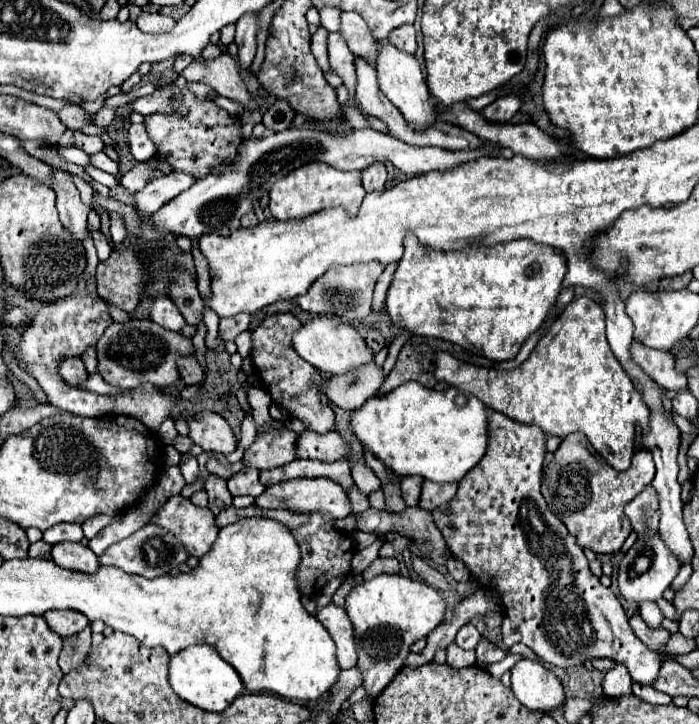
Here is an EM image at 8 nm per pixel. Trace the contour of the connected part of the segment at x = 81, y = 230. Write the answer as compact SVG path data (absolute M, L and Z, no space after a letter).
M62 168L54 170L54 190L58 196L58 214L60 214L60 222L62 226L78 240L84 242L84 238L88 236L88 228L86 228L86 216L90 212L88 206L82 204L80 200L80 192L76 190L70 174Z

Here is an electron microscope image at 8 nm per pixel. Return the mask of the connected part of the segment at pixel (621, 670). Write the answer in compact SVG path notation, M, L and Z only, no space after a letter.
M616 664L610 672L606 672L602 688L604 688L604 694L608 698L628 696L632 692L632 678L630 678L626 666L624 664Z

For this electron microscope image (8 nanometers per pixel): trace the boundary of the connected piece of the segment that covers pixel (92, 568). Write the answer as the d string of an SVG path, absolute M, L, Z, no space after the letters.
M58 542L52 546L52 560L60 568L76 570L76 572L96 572L98 556L80 542Z

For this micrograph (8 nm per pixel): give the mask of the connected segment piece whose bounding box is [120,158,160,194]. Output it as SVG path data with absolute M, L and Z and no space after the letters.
M152 158L152 160L148 160L148 162L136 164L130 172L126 172L126 174L120 178L120 186L122 186L126 192L130 192L130 194L138 192L138 188L146 186L146 182L152 178L154 162L160 162L160 160L154 160L154 158Z

